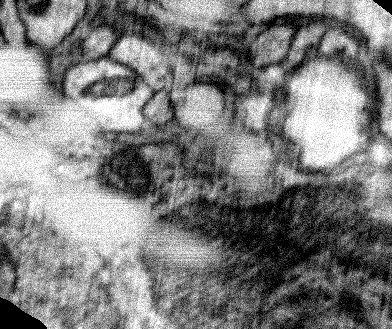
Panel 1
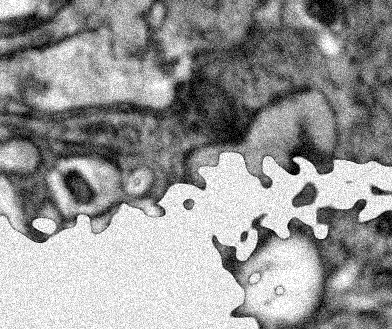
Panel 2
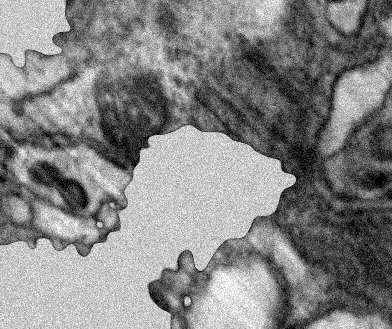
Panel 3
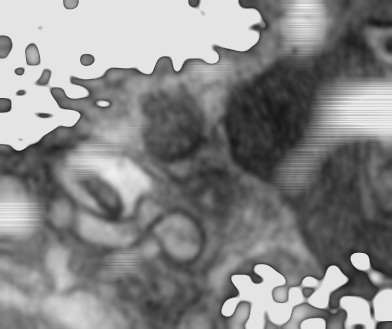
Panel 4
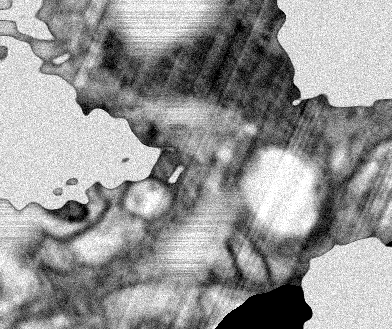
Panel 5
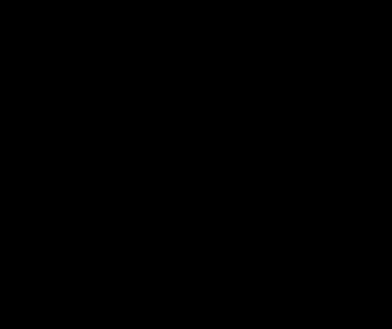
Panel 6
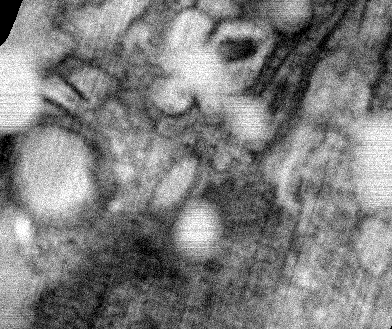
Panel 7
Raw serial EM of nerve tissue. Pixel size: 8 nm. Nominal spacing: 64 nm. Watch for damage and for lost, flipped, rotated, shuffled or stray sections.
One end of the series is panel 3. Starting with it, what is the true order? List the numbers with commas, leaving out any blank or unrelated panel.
3, 4, 1, 5, 7, 2

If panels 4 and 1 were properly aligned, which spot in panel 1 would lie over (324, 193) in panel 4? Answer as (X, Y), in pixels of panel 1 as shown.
(277, 232)

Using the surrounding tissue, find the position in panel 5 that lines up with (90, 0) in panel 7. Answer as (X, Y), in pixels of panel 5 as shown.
(174, 320)

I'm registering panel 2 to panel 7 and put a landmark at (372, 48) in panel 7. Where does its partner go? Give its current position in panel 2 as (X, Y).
(7, 70)

